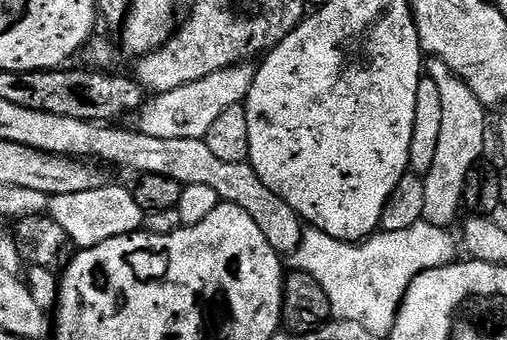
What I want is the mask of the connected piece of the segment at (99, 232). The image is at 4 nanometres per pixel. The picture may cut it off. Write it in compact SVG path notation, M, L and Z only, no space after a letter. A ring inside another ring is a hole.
M96 185L93 189L82 192L51 196L48 202L48 215L58 223L62 231L66 232L73 246L76 246L79 250L97 246L98 243L105 242L106 239L118 238L124 234L139 232L143 228L143 221L146 220L146 214L138 206L131 190L127 186L124 188L120 185L104 185L102 187L101 185Z

